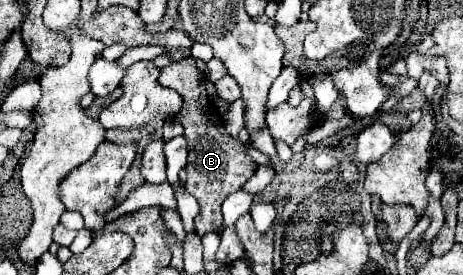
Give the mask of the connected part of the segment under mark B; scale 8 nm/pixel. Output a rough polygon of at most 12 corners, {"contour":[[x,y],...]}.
{"contour":[[195,59],[159,83],[183,97],[185,189],[199,201],[195,233],[219,233],[221,205],[257,163],[205,93]]}

